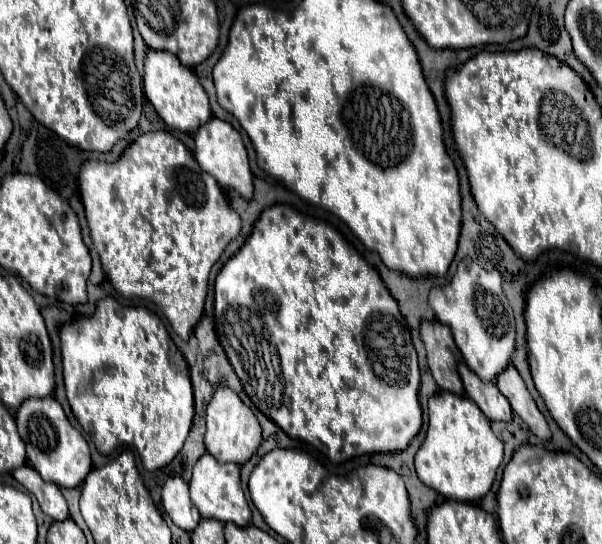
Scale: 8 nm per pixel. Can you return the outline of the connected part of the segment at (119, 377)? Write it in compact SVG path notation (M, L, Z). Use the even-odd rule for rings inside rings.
M113 297L97 303L91 317L81 317L61 325L61 363L63 383L69 405L81 427L89 433L101 455L113 453L121 445L133 445L147 471L169 465L181 451L193 425L195 401L189 381L189 365L161 319L144 307L121 307Z

